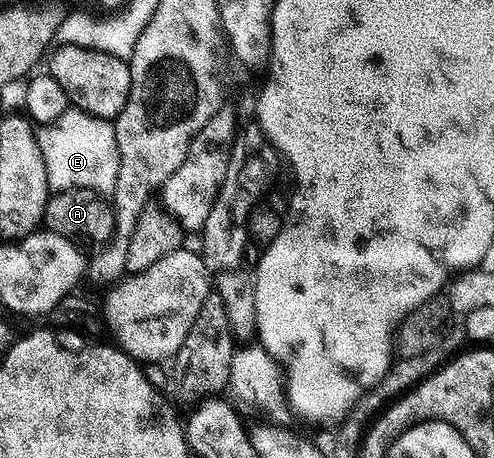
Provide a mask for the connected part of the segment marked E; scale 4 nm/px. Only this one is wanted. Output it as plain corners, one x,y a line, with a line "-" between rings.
70,106
54,121
42,123
36,133
39,150
43,150
43,166
47,166
47,182
53,192
62,192
68,188
90,188
92,192
112,195
115,178
119,178
119,150
115,142
115,130
110,121

